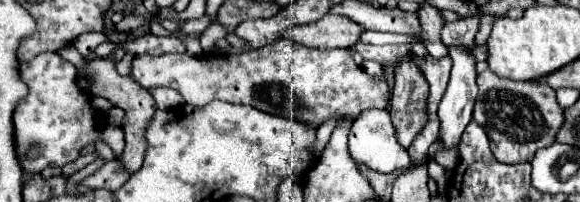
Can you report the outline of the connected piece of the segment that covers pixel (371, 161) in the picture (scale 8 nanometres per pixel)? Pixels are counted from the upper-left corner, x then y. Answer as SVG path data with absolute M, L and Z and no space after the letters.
M369 109L355 119L349 133L349 155L355 163L363 163L367 169L377 173L393 173L395 169L403 169L411 163L407 151L395 141L395 127L391 125L389 113L385 109Z

